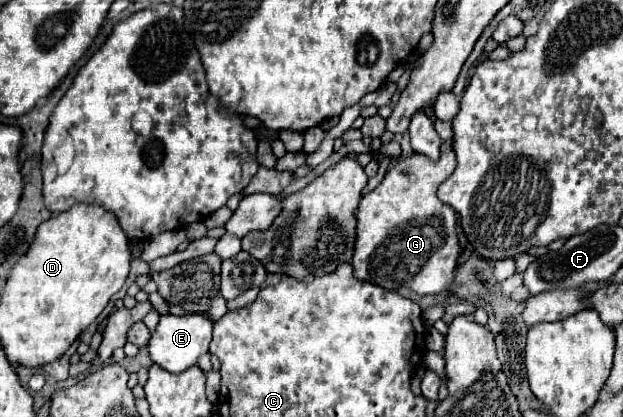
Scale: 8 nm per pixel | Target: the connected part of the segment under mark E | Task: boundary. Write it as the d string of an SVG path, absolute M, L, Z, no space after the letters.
M165 314L161 316L157 330L151 334L151 340L147 344L151 360L155 364L159 364L161 368L179 374L183 370L187 370L189 366L197 364L199 356L205 354L209 350L209 342L211 342L211 332L213 332L213 322L207 314L183 314L183 316L173 316L173 314Z

